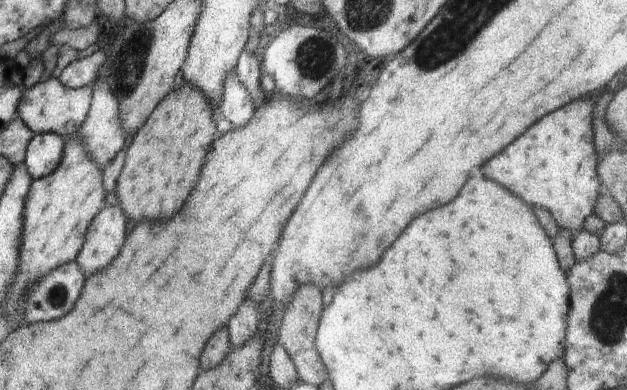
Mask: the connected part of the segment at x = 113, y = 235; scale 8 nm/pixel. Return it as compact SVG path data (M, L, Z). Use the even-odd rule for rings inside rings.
M119 205L105 206L94 216L86 231L86 240L76 255L76 264L84 275L100 272L120 252L124 244L126 214Z

